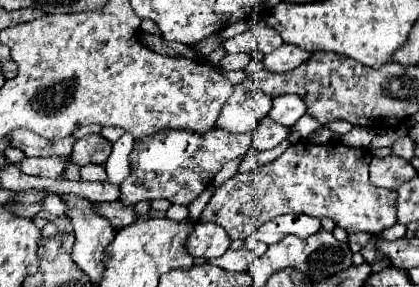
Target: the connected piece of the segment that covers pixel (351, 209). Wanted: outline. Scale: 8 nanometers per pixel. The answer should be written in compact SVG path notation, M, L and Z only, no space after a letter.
M300 141L300 145L290 145L278 159L254 171L236 173L222 183L204 207L200 221L224 227L232 239L248 239L260 225L284 213L330 217L348 233L382 233L396 223L398 193L370 185L370 161L370 149L352 149L340 141L326 145Z

